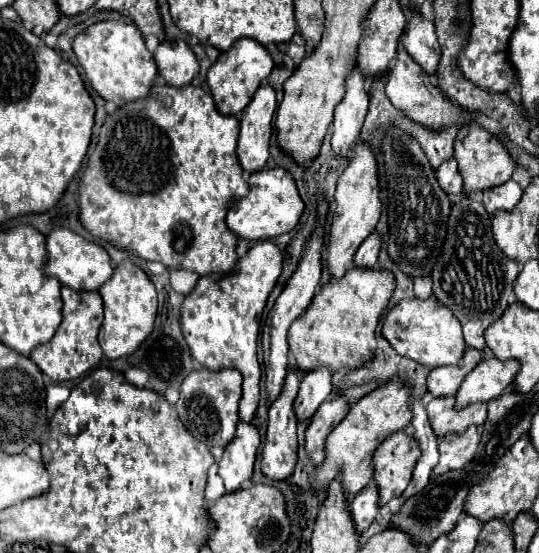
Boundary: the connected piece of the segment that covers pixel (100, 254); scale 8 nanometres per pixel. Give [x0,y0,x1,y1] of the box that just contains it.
[45,228,113,292]

